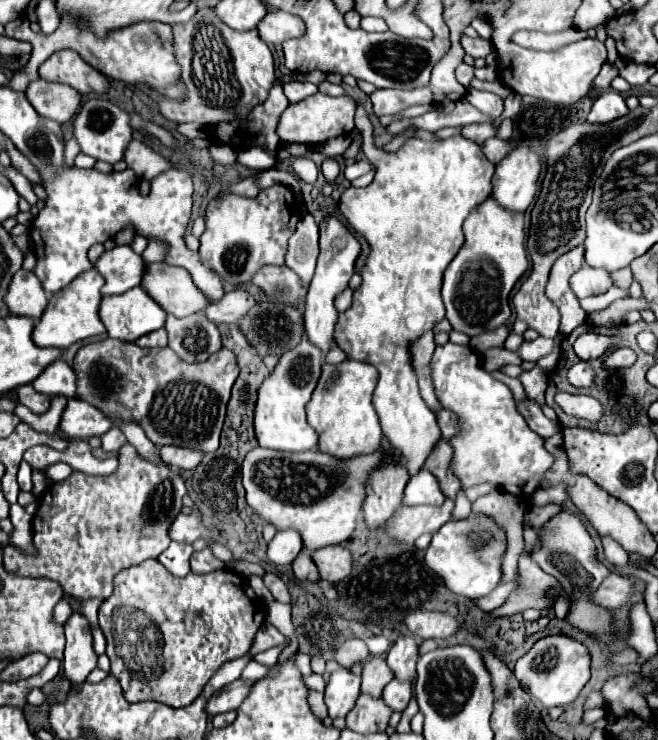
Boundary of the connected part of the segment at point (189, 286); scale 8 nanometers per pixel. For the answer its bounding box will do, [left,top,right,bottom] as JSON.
[141,262,211,318]

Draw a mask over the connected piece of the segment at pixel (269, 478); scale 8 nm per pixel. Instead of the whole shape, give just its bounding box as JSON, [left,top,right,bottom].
[241,448,393,550]

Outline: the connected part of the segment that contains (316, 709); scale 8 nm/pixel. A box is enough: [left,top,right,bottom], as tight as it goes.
[308,690,328,720]

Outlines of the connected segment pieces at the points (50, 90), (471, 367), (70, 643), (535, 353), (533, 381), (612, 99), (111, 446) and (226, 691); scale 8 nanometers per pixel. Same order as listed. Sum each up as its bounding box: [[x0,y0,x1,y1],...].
[[25,80,81,124],[431,342,555,502],[63,612,97,682],[517,338,555,362],[519,366,547,406],[587,90,627,124],[101,428,125,452],[207,678,255,716]]

